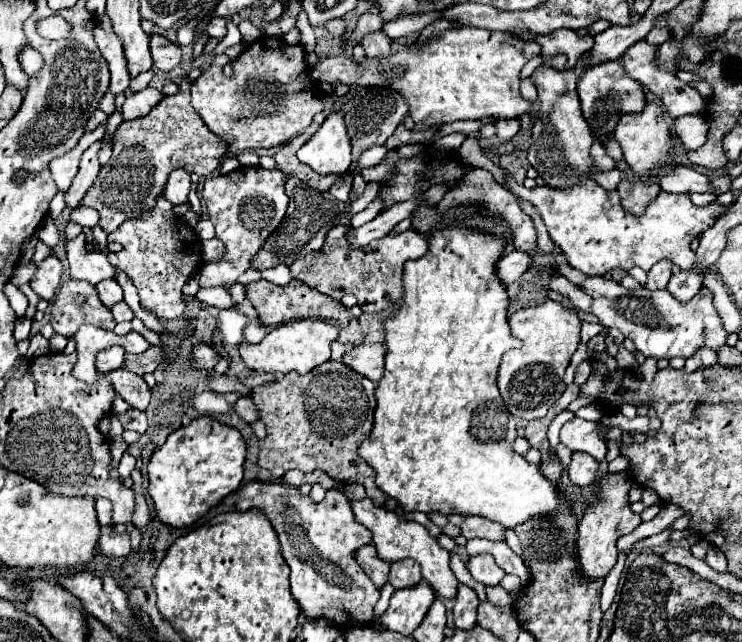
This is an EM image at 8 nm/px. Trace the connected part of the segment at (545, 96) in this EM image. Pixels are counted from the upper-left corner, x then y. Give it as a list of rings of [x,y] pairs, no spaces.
[[[587,54],[579,58],[577,68],[559,72],[547,64],[541,64],[533,70],[531,80],[537,88],[537,110],[531,126],[531,146],[527,152],[529,164],[539,172],[539,176],[547,182],[549,188],[565,190],[579,182],[579,174],[591,172],[589,148],[595,142],[587,122],[581,116],[579,98],[577,98],[577,80],[583,74]]]

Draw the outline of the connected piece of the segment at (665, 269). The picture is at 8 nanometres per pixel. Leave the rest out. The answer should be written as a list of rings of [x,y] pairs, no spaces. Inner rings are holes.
[[[663,260],[659,264],[655,264],[649,274],[647,274],[647,290],[663,290],[667,286],[667,280],[671,278],[671,262]]]

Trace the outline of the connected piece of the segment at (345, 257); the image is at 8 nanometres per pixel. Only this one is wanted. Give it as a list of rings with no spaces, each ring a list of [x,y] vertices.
[[[349,224],[331,228],[319,252],[311,252],[289,266],[291,276],[335,300],[341,300],[345,294],[353,294],[363,312],[379,312],[397,304],[403,298],[403,264],[411,258],[421,258],[427,252],[427,238],[411,228],[353,250],[347,240],[349,230]]]

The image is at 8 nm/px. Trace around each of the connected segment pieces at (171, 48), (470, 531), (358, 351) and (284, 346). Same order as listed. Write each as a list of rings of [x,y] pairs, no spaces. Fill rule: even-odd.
[[[153,34],[149,40],[149,48],[151,48],[151,58],[153,58],[153,66],[169,72],[173,66],[177,66],[181,62],[181,48],[173,42],[169,42],[165,36]]]
[[[465,516],[463,524],[461,524],[461,534],[465,538],[487,538],[487,540],[505,540],[503,536],[503,526],[493,522],[493,520],[485,520],[483,516]]]
[[[385,344],[353,346],[353,350],[347,352],[341,362],[353,368],[357,374],[373,382],[379,382],[379,378],[383,376],[383,366],[385,366]]]
[[[297,320],[285,326],[277,326],[267,334],[261,342],[249,344],[243,342],[239,346],[239,354],[247,368],[259,372],[275,372],[275,374],[289,374],[295,370],[297,374],[307,374],[309,370],[321,366],[331,356],[331,342],[339,338],[339,328],[325,320]]]

